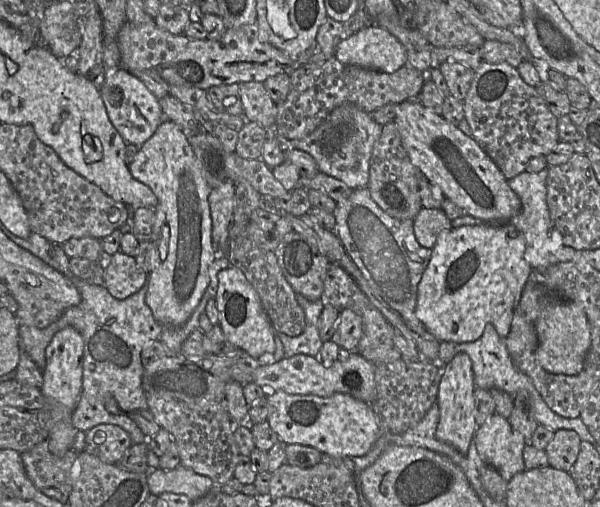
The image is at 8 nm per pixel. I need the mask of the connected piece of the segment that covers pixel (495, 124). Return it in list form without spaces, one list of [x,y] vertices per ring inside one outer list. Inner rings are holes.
[[[482,61],[474,71],[471,87],[463,105],[473,139],[495,162],[507,180],[524,172],[530,159],[547,156],[559,142],[558,117],[547,107],[536,87],[526,84],[517,68],[508,63],[492,64]]]

